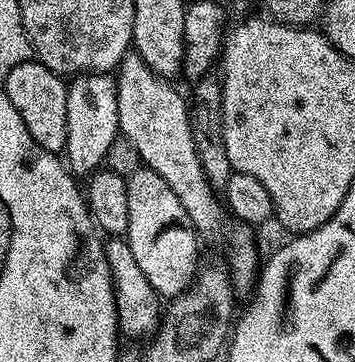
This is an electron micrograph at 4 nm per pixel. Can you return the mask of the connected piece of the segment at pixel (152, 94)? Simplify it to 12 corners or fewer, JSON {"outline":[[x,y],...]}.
{"outline":[[134,51],[116,70],[119,134],[226,248],[234,289],[260,272],[251,226],[204,175],[187,98]]}

